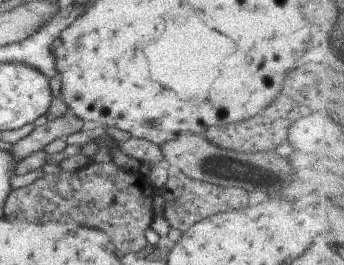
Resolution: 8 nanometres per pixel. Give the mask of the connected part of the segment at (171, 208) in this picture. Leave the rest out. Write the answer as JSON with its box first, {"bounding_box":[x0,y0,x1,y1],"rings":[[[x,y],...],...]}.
{"bounding_box":[159,170,249,233],"rings":[[[179,170],[169,172],[166,182],[159,192],[165,198],[164,218],[171,227],[176,228],[181,233],[184,233],[191,225],[199,222],[201,219],[216,215],[217,213],[245,209],[248,206],[247,204],[249,204],[248,191],[241,187],[227,187],[206,183],[189,178]]]}

